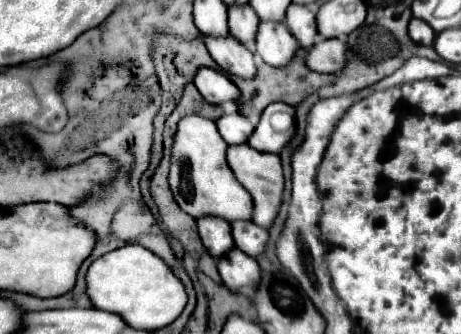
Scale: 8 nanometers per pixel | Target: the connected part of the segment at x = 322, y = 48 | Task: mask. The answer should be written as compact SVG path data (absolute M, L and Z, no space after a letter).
M321 40L307 54L307 66L321 74L337 74L349 62L349 46L343 40Z

